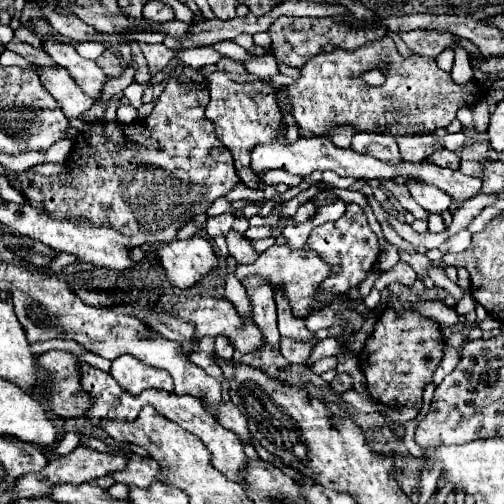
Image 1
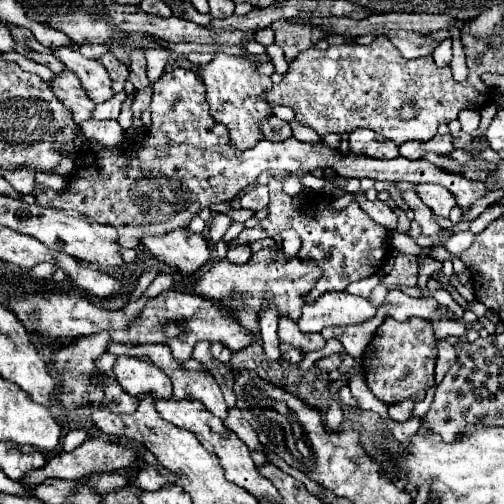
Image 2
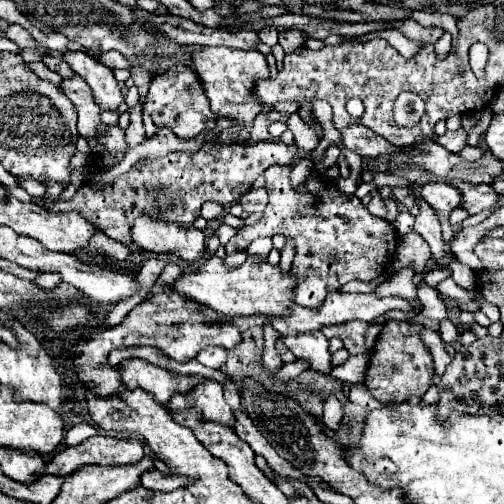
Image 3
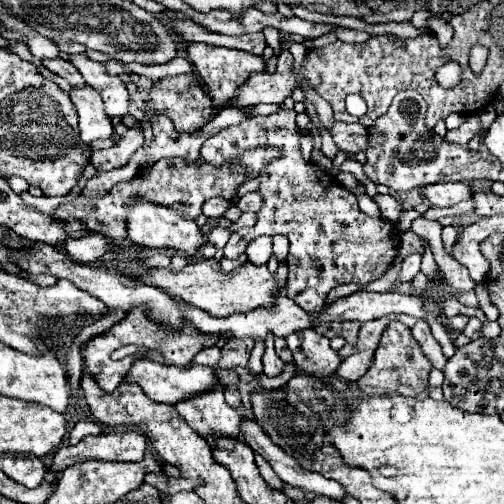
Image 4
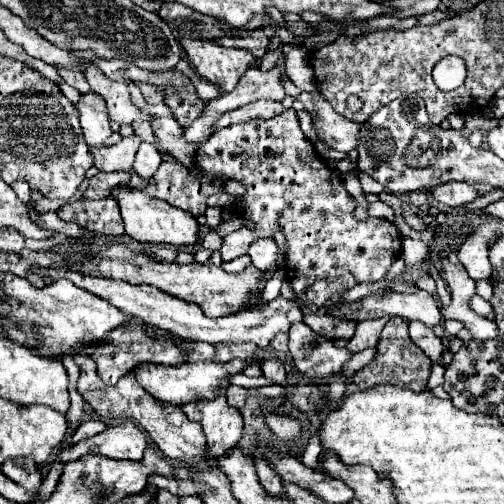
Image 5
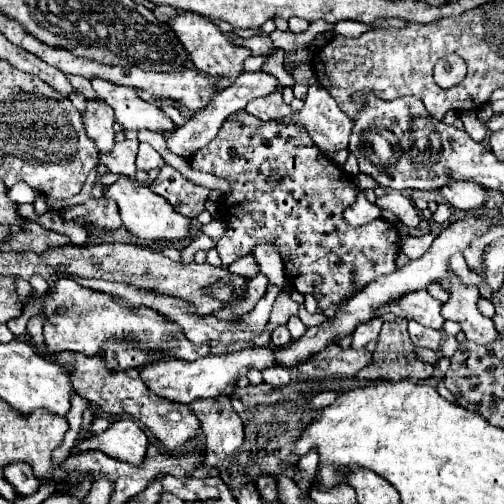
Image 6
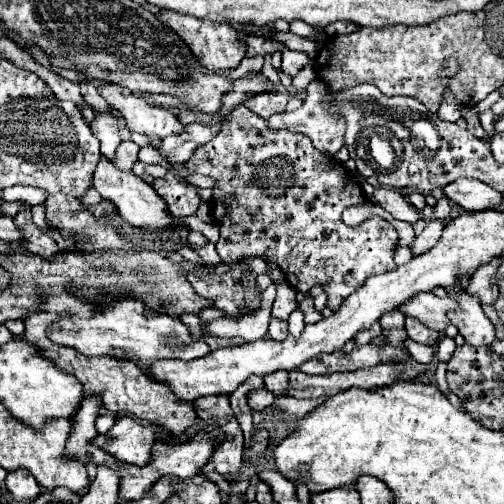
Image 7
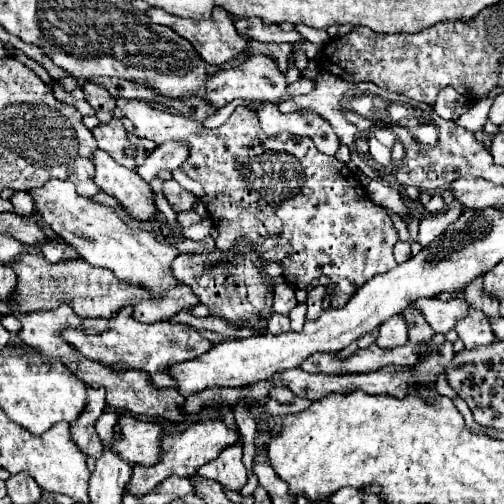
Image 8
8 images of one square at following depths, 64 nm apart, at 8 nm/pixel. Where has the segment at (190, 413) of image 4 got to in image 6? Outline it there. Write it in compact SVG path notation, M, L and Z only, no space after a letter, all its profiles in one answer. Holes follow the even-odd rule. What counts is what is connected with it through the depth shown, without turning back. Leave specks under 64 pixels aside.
M228 396L196 400L190 404L192 414L202 424L206 436L206 466L228 462L244 442L242 420L234 412Z

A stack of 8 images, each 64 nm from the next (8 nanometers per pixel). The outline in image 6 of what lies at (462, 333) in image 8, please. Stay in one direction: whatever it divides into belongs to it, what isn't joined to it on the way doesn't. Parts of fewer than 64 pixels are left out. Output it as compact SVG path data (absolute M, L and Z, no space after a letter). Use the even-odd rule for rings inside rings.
M456 274L450 276L450 298L442 306L442 316L454 320L462 326L462 332L468 340L476 344L490 344L496 340L498 332L492 318L486 318L478 312L476 300L480 298L476 286L466 286Z

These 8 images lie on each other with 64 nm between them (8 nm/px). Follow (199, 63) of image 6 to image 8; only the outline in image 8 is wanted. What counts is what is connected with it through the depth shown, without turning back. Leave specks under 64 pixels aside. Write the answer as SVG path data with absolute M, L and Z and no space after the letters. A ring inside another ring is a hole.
M150 8L146 14L148 14L148 18L150 18L154 24L164 24L164 26L172 28L174 32L178 32L178 34L180 34L182 38L186 38L188 42L192 42L194 48L196 48L196 52L200 54L200 58L202 58L206 64L222 66L222 64L226 64L226 62L238 58L238 56L246 50L246 40L236 32L232 18L230 18L224 10L220 10L220 8L216 8L216 10L212 12L212 20L200 20L200 22L189 18L178 18L178 16L172 16L172 14L164 12L164 10L158 10L158 8Z

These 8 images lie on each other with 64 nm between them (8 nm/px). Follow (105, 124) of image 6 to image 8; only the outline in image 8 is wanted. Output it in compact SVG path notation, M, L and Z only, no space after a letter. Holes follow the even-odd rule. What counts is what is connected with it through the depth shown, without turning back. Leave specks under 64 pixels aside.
M112 118L110 122L100 122L94 130L92 130L94 138L98 140L98 146L100 150L108 152L116 162L120 162L122 166L134 170L136 164L134 164L134 158L126 158L124 154L124 148L128 146L128 138L126 138L126 130L122 126L120 120Z

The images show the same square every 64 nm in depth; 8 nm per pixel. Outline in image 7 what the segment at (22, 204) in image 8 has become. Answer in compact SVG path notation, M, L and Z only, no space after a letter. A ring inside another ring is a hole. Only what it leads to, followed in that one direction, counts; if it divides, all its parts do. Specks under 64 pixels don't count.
M24 204L24 210L14 218L16 220L16 228L20 228L24 242L20 242L28 252L40 254L44 258L50 258L54 252L64 252L64 250L72 250L74 244L70 238L64 238L57 229L40 231L40 228L32 222L32 214L30 214L30 206Z

